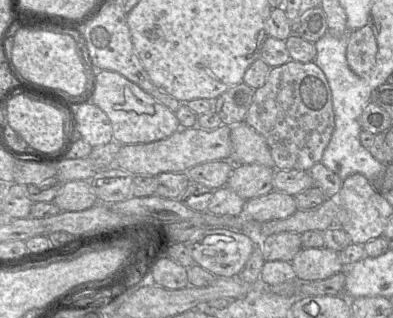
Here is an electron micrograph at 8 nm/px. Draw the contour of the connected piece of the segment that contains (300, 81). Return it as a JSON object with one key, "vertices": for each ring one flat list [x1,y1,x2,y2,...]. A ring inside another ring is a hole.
{"vertices":[[293,60,271,68,266,83,255,91,245,123,266,141,276,170,306,170,321,162,335,127,332,92,323,71,313,61,300,63]]}

